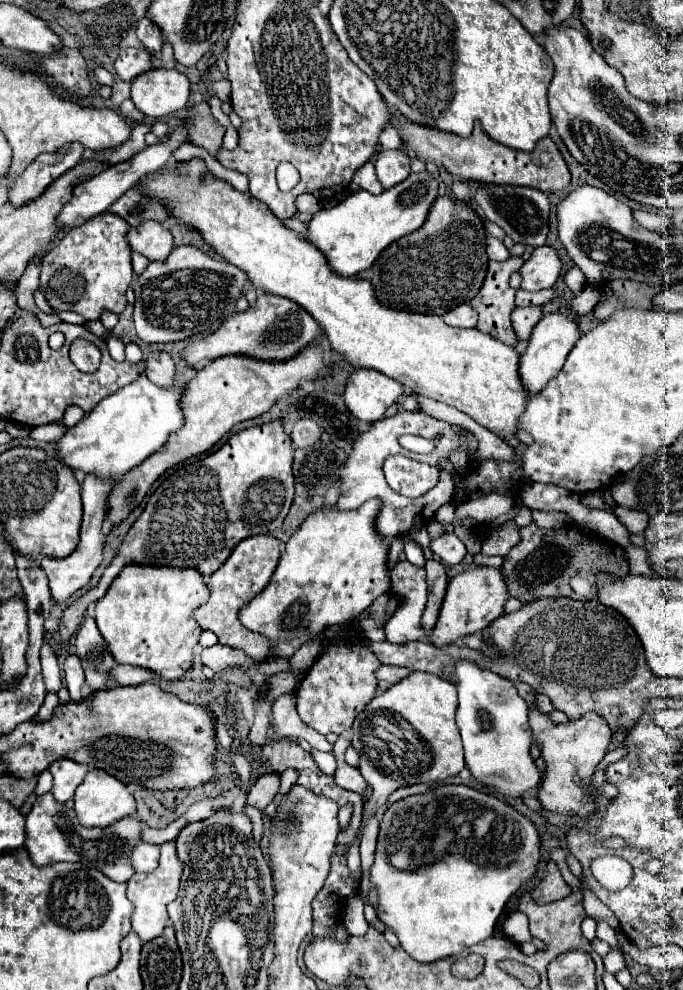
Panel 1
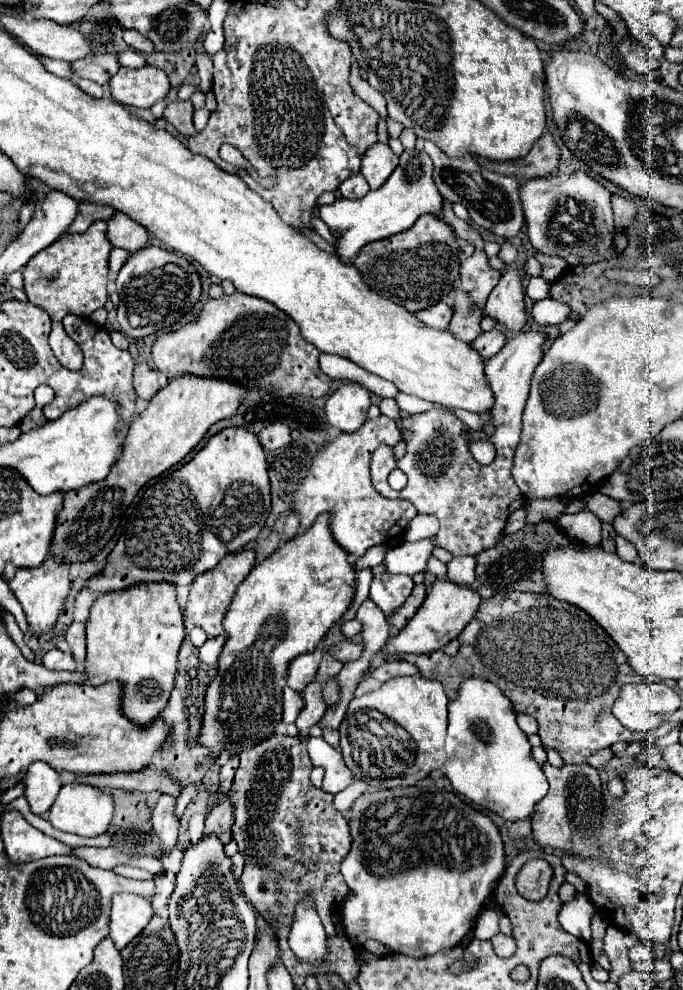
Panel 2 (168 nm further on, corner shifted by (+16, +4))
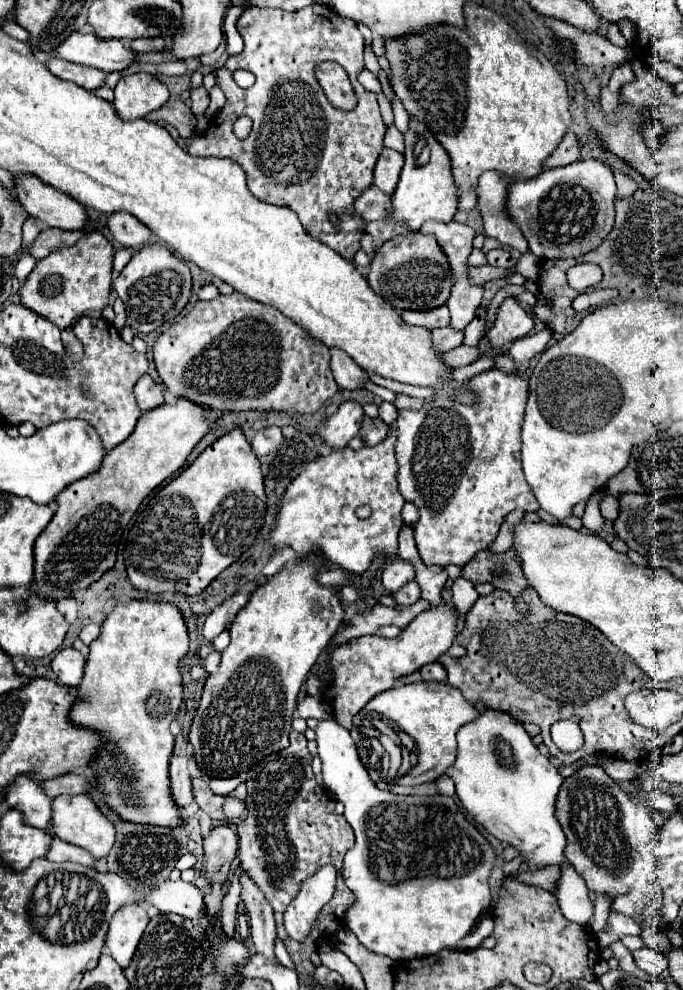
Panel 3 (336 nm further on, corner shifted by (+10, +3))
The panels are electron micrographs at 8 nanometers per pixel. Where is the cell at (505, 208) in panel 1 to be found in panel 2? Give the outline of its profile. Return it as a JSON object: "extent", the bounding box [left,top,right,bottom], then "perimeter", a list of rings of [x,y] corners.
{"extent":[424,141,524,239],"perimeter":[[[426,141],[424,151],[434,161],[434,183],[444,199],[448,199],[450,203],[462,203],[478,227],[484,227],[502,239],[512,239],[518,235],[524,225],[524,211],[520,199],[520,181],[516,177],[490,173],[478,167],[472,157],[452,159],[430,141]]]}

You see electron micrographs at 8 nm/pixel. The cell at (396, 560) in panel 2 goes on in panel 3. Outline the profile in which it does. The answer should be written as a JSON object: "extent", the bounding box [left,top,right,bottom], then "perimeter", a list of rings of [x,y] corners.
{"extent":[382,558,414,594],"perimeter":[[[400,558],[386,564],[382,570],[382,584],[390,594],[398,592],[410,580],[414,580],[414,566]]]}

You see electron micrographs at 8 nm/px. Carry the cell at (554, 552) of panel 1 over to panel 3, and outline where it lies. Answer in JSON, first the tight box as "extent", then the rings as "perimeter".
{"extent":[462,550,530,596],"perimeter":[[[482,550],[462,568],[462,576],[472,584],[490,582],[494,588],[506,590],[512,596],[530,586],[526,576],[522,574],[522,568],[518,566],[514,550],[508,550],[504,554]]]}

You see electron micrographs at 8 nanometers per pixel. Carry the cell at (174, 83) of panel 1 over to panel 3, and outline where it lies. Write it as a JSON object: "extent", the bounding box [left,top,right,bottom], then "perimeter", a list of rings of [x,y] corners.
{"extent":[114,72,168,120],"perimeter":[[[146,72],[122,76],[114,88],[114,110],[122,120],[144,118],[168,100],[168,88]]]}

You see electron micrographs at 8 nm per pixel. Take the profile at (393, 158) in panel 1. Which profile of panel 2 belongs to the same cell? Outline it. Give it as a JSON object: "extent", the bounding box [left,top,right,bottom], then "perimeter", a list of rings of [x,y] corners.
{"extent":[362,143,398,189],"perimeter":[[[374,143],[364,155],[362,155],[362,175],[366,177],[370,189],[378,189],[396,169],[398,155],[392,153],[392,149],[384,143]]]}

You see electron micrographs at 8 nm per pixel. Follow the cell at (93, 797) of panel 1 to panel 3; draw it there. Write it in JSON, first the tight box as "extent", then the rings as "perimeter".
{"extent":[52,794,114,860],"perimeter":[[[86,794],[56,796],[52,800],[52,828],[54,828],[54,836],[58,836],[60,840],[64,840],[68,844],[88,850],[96,860],[106,858],[114,844],[112,822],[96,808],[96,804]]]}

